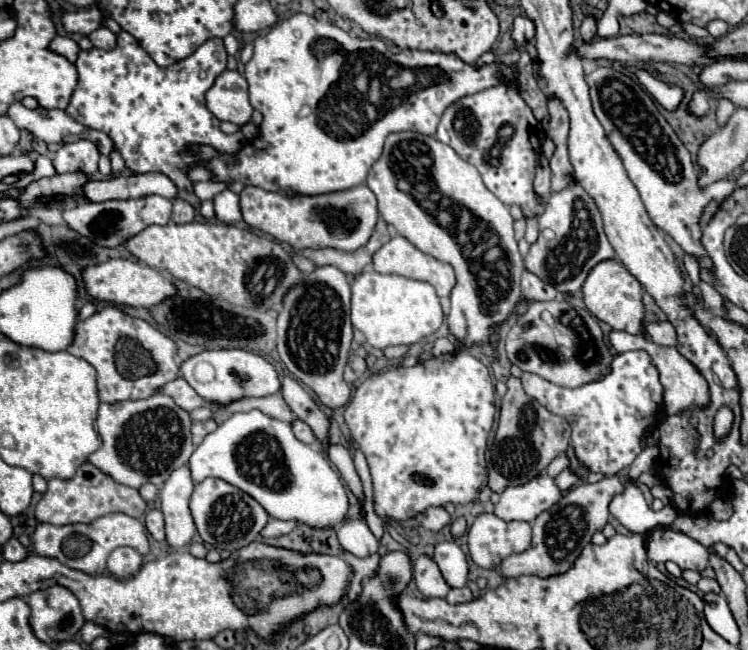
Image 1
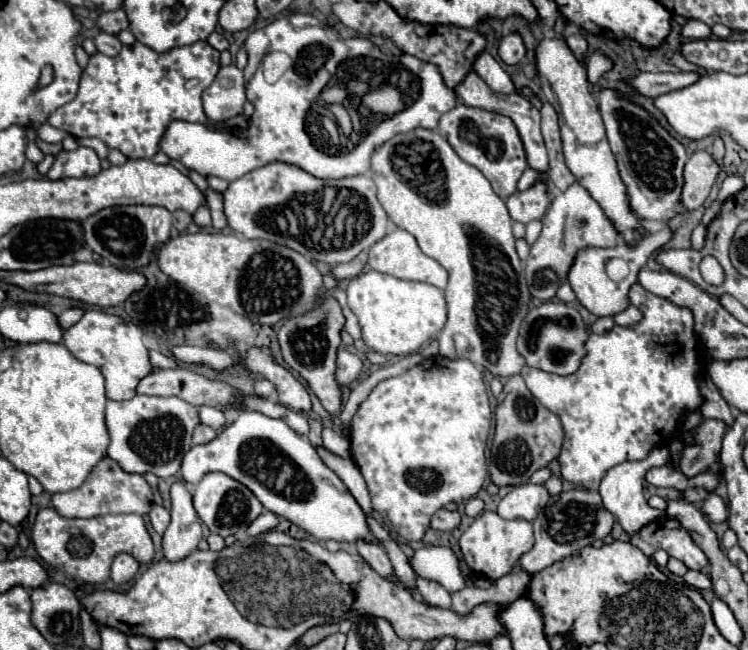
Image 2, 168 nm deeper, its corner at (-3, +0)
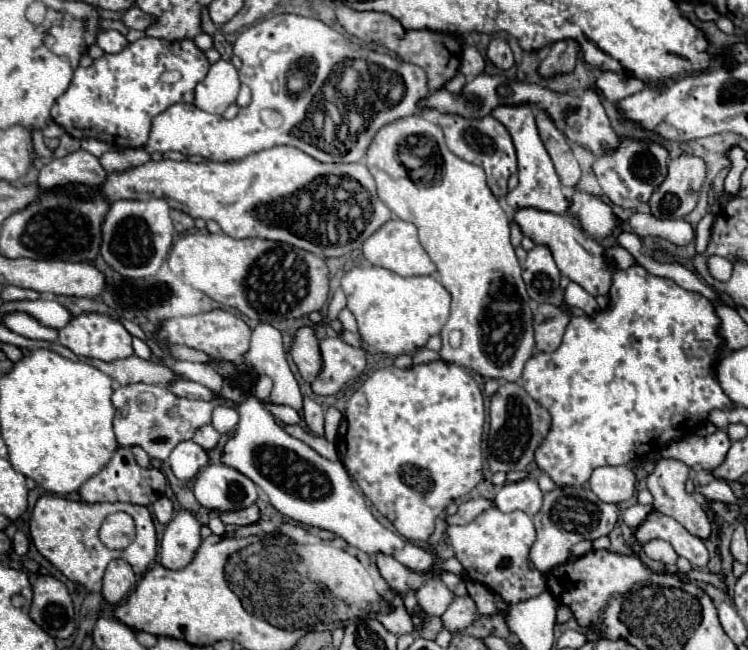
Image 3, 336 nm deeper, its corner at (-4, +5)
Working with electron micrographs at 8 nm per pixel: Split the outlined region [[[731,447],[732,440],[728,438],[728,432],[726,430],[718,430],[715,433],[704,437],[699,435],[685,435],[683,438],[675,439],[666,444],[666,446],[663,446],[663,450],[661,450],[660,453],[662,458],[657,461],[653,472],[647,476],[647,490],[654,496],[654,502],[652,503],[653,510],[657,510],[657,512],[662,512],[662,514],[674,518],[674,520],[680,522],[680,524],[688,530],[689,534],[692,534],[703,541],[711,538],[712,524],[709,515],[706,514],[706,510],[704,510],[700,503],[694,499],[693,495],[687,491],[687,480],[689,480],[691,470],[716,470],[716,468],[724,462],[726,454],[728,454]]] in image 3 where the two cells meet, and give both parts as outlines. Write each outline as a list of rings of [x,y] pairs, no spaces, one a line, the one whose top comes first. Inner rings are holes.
[[[718,430],[704,437],[685,435],[675,439],[663,446],[660,455],[684,462],[691,470],[713,471],[724,462],[731,447],[732,440],[728,438],[728,432]]]
[[[664,457],[658,460],[655,466],[653,472],[647,476],[647,490],[654,496],[654,502],[652,503],[653,510],[674,518],[674,520],[680,522],[688,530],[689,534],[703,541],[711,538],[712,524],[709,515],[706,514],[706,510],[704,510],[700,503],[686,489],[691,468],[686,466],[684,462],[675,460],[675,458]]]

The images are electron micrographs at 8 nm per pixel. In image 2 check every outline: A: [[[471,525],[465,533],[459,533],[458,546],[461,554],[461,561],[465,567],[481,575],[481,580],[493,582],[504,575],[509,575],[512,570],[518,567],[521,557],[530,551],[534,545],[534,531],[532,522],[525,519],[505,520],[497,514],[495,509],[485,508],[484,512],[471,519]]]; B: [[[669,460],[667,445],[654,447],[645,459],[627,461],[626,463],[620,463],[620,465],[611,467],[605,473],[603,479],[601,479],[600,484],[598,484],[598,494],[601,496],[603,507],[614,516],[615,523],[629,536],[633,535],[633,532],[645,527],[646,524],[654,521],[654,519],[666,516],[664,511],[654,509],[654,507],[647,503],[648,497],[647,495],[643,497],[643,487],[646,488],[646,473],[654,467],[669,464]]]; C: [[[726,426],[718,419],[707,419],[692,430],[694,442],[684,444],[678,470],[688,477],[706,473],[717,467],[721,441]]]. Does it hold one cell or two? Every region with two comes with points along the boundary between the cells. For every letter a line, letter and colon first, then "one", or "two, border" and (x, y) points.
A: one
B: one
C: one

